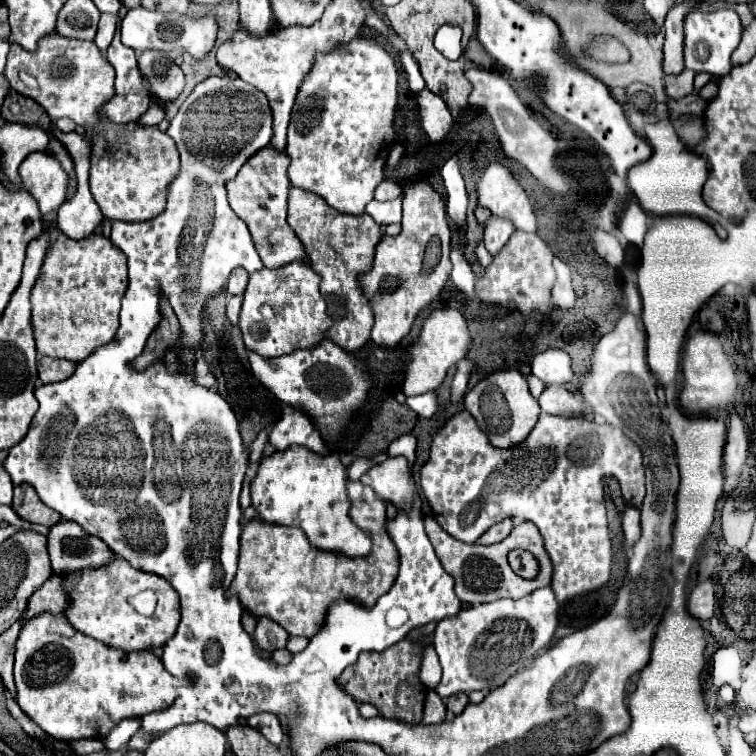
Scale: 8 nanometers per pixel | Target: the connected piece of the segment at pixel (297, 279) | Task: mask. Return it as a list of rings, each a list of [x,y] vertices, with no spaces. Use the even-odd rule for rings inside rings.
[[[296,261],[282,269],[260,269],[250,275],[240,311],[240,331],[250,351],[262,357],[280,357],[296,349],[314,347],[330,327],[326,299],[320,293],[320,277],[308,265]]]

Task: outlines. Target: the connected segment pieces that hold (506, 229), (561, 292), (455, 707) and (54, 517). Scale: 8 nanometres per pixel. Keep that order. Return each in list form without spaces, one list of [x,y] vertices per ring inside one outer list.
[[[490,217],[490,221],[486,223],[486,231],[484,231],[484,245],[486,249],[494,255],[498,253],[510,239],[510,235],[516,231],[514,225],[510,225],[510,221],[502,219],[502,217]]]
[[[558,257],[554,259],[554,267],[556,267],[556,283],[552,287],[552,301],[556,307],[560,309],[568,309],[574,305],[574,291],[572,291],[572,275],[570,269],[564,261],[560,261]]]
[[[454,693],[452,697],[448,697],[446,701],[450,715],[460,715],[464,711],[464,707],[468,705],[468,695],[466,693]]]
[[[20,483],[14,487],[14,501],[12,501],[12,509],[16,511],[16,515],[24,521],[30,523],[40,523],[40,525],[56,525],[60,521],[60,515],[46,507],[40,497],[36,495],[36,491],[28,485],[28,483]]]

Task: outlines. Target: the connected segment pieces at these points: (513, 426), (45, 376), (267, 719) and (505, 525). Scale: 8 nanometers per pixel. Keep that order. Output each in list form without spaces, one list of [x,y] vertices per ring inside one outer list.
[[[518,369],[494,371],[466,393],[464,405],[466,411],[474,413],[474,419],[490,437],[490,443],[494,443],[494,447],[514,447],[514,443],[524,441],[540,415],[540,405],[530,395],[528,383]]]
[[[42,357],[38,361],[38,379],[42,383],[56,383],[68,379],[78,363],[66,361],[66,359],[52,359],[52,357]]]
[[[256,713],[248,719],[248,725],[258,729],[274,745],[280,745],[284,741],[284,727],[274,713]]]
[[[506,519],[506,521],[498,523],[498,525],[492,525],[492,527],[490,527],[490,529],[488,529],[480,539],[478,539],[478,543],[484,543],[484,545],[498,543],[498,541],[506,539],[506,537],[510,535],[510,531],[512,531],[512,521]]]

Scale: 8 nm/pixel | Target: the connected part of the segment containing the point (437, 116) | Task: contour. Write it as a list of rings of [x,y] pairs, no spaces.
[[[424,89],[418,93],[418,109],[420,109],[420,123],[428,139],[432,143],[440,143],[442,139],[446,139],[454,123],[446,103],[438,95]]]

